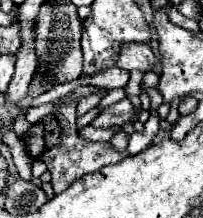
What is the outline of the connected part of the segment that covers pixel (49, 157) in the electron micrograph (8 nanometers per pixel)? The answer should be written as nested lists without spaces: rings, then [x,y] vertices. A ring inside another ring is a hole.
[[[75,103],[63,105],[57,109],[53,115],[45,117],[41,123],[37,123],[25,137],[25,145],[31,153],[31,157],[41,159],[47,169],[51,171],[51,181],[53,181],[53,191],[63,193],[75,179],[99,171],[103,165],[111,165],[117,161],[123,161],[129,153],[119,153],[111,147],[111,143],[91,143],[79,137],[77,127],[75,127]]]

